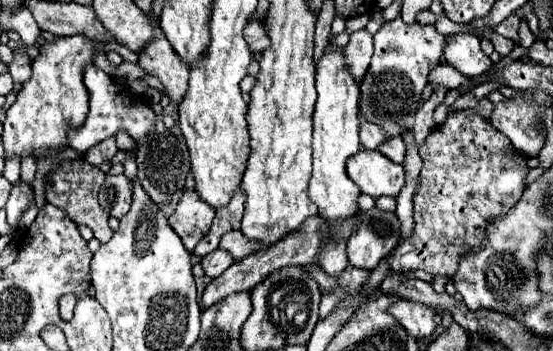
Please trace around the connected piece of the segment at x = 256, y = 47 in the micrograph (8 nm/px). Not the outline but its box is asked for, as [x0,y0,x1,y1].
[243,21,269,53]

